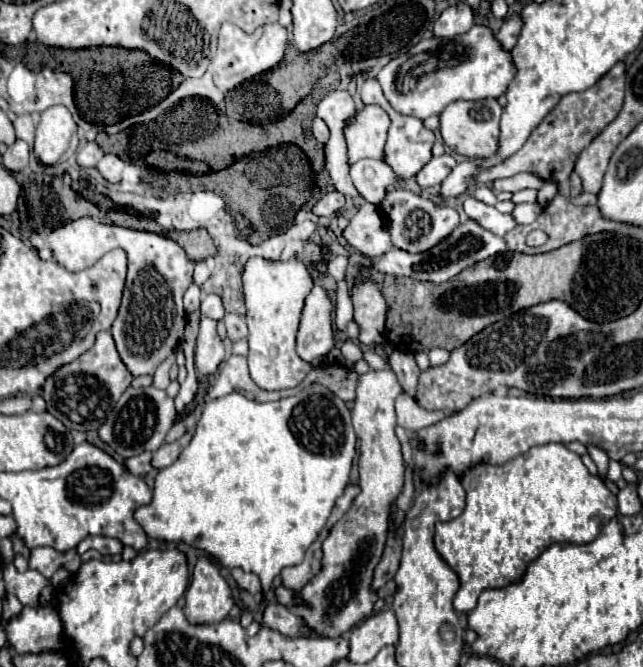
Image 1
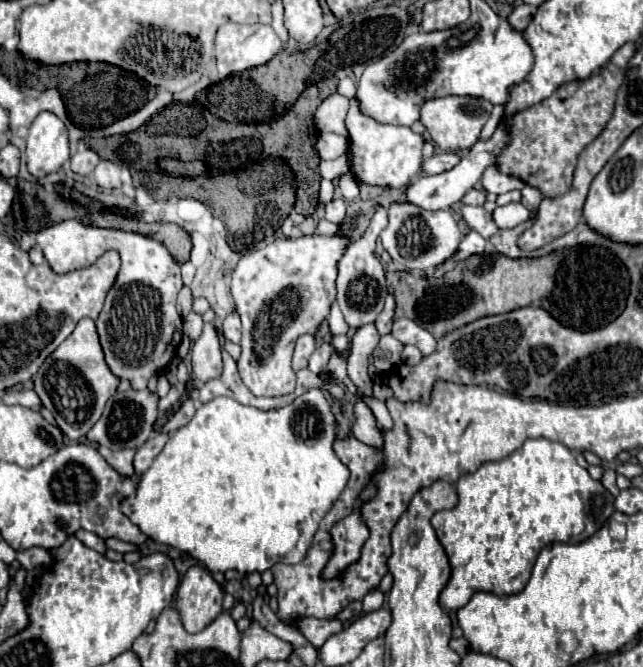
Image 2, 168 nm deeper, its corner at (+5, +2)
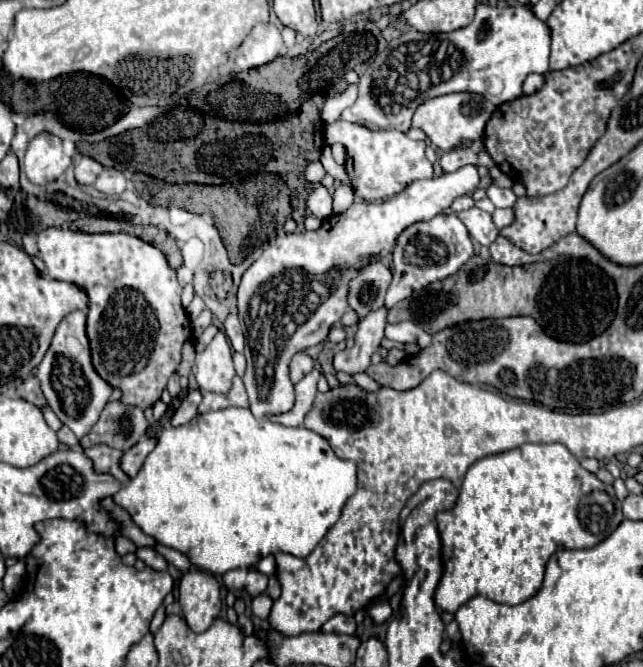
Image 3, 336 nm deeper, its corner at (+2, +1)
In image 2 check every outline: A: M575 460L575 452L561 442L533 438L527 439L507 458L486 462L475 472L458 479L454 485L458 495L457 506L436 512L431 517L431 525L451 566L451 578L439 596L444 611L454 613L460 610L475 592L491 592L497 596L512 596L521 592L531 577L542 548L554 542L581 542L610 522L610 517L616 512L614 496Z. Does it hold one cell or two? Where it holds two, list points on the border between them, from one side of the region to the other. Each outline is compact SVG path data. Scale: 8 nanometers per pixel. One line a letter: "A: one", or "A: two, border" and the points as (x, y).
A: one

